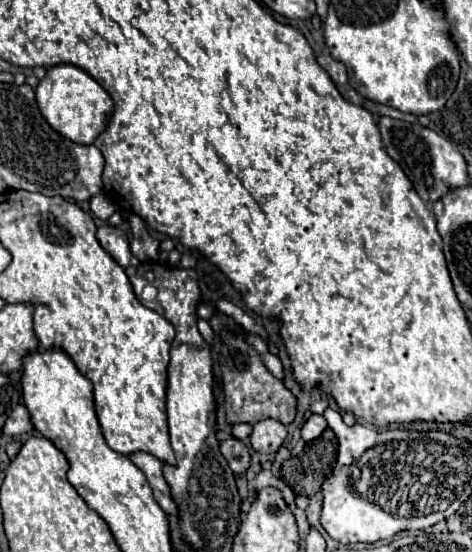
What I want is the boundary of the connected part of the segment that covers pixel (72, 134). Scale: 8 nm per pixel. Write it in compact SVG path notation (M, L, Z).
M76 65L50 67L46 77L36 87L36 103L52 129L80 145L92 145L92 141L108 127L114 111L110 95L84 69L78 69Z

